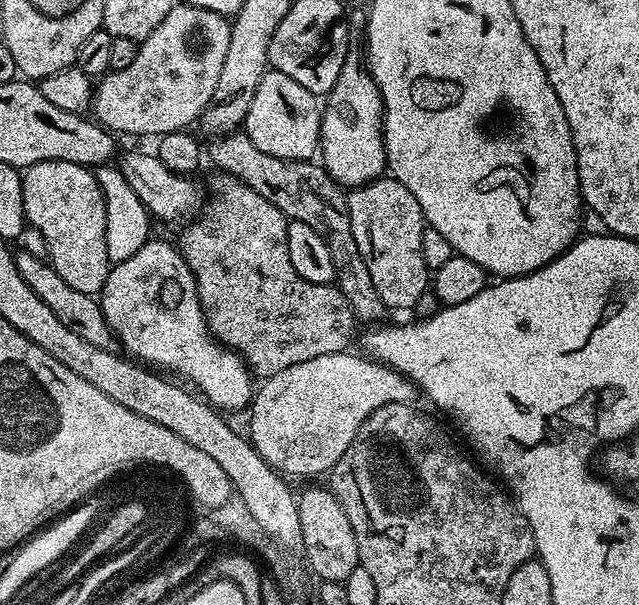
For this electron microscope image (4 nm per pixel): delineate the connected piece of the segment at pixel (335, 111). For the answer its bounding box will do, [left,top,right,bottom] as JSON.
[319,46,388,190]

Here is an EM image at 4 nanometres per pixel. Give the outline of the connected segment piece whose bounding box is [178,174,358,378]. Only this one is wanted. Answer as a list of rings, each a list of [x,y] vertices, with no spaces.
[[[216,174],[216,177],[212,180],[212,196],[210,192],[200,215],[183,229],[183,232],[185,231],[184,237],[178,241],[180,253],[182,253],[184,260],[190,266],[190,270],[196,276],[196,289],[198,290],[200,307],[204,310],[204,317],[208,323],[209,332],[211,332],[213,337],[219,340],[225,348],[239,354],[245,365],[247,365],[257,377],[260,375],[260,378],[277,375],[280,371],[286,370],[287,367],[296,366],[302,362],[309,362],[312,358],[345,351],[345,349],[349,347],[348,343],[352,340],[352,327],[357,327],[358,324],[356,315],[352,313],[350,302],[346,302],[346,298],[340,293],[340,289],[336,287],[335,283],[311,284],[310,282],[306,282],[306,278],[302,278],[298,274],[298,270],[294,270],[294,262],[290,262],[288,226],[289,221],[285,216],[281,214],[269,200],[262,198],[262,194],[258,194],[250,186],[246,186],[242,183],[238,178]]]

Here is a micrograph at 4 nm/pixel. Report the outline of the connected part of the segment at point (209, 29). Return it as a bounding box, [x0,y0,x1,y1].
[94,2,232,138]

